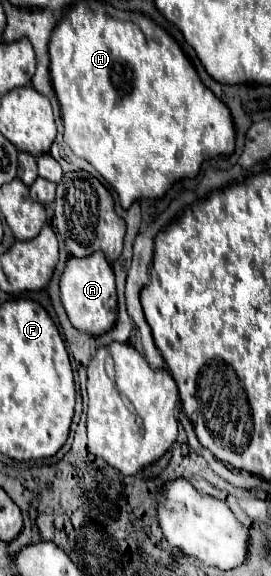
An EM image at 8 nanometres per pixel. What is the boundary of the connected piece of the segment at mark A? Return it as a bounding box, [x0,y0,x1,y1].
[59,253,117,337]

